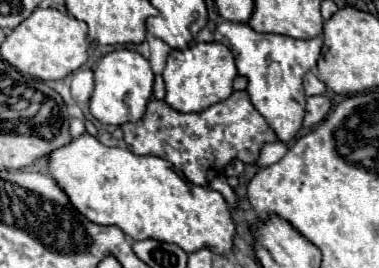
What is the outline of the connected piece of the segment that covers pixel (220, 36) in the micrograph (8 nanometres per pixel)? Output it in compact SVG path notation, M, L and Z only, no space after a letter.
M221 22L215 30L215 42L225 44L233 52L239 76L247 78L249 100L255 110L267 120L277 140L291 142L301 130L305 114L305 92L301 80L305 72L317 64L323 40L319 36L309 40L297 40L291 36L259 34L247 24Z

